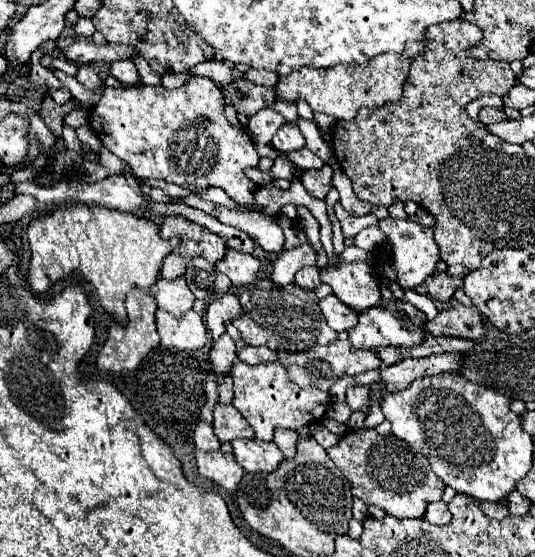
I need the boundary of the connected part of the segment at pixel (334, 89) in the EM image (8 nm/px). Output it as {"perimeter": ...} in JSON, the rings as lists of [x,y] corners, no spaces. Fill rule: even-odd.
{"perimeter":[[[410,40],[402,54],[388,52],[376,56],[366,64],[366,68],[358,68],[358,64],[336,64],[334,68],[300,68],[290,72],[288,76],[280,76],[276,94],[280,100],[298,102],[304,98],[314,112],[324,112],[334,116],[336,120],[352,120],[360,108],[374,108],[386,102],[396,102],[402,96],[402,84],[408,78],[410,60],[424,50],[426,40]]]}

